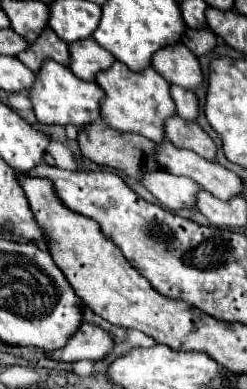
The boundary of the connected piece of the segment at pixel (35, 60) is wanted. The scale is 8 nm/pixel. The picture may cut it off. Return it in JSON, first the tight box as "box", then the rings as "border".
{"box":[17,28,71,72],"border":[[[45,28],[45,30],[39,34],[37,42],[31,44],[29,50],[21,52],[17,58],[19,58],[27,68],[31,68],[33,72],[39,72],[41,66],[43,66],[43,62],[47,62],[47,60],[59,62],[59,64],[63,64],[63,66],[69,66],[69,62],[71,62],[69,46],[67,46],[61,38],[57,38],[57,34],[53,34],[53,30],[49,30],[49,28]]]}

